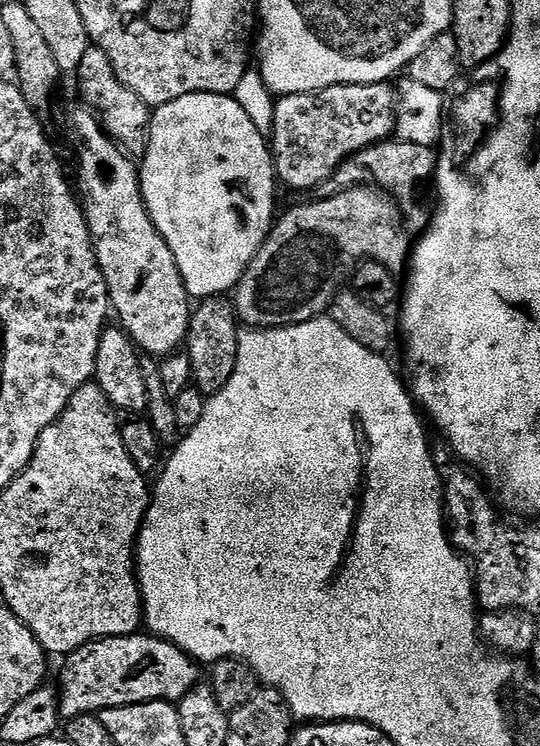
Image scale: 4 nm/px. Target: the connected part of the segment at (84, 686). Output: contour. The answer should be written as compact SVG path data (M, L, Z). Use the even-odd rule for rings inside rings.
M155 634L140 635L103 636L101 640L91 640L63 657L64 669L60 672L58 688L60 714L65 721L118 706L155 700L178 702L194 685L201 683L201 665L177 644Z

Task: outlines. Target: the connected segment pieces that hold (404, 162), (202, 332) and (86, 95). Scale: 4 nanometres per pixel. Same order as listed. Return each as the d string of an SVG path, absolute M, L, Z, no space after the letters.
M389 138L381 144L370 146L351 156L335 174L322 185L324 196L335 196L347 188L375 186L387 190L397 201L402 202L404 225L410 234L422 234L431 223L431 211L420 206L416 200L416 183L428 181L435 175L437 151L426 146L415 145L399 138Z
M210 296L201 299L193 307L192 320L188 323L186 351L192 367L194 387L202 390L205 396L218 394L218 390L230 382L230 374L234 374L234 366L238 362L240 334L238 317L231 299Z
M95 46L88 47L82 58L82 66L76 68L74 79L80 83L81 98L89 104L85 105L98 117L110 139L124 151L125 156L132 157L133 161L136 162L143 161L146 150L150 146L150 126L152 125L153 109L149 108L146 102L142 102L142 98L138 98L138 94L134 94L134 90L130 90L130 86L126 86L121 82L118 74L114 74L114 66L110 62L110 58L106 58L106 50Z

